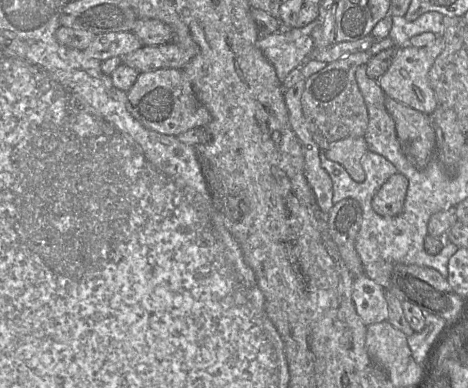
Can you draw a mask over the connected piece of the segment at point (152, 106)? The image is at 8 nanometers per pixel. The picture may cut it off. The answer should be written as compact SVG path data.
M160 68L141 72L127 91L127 109L146 128L161 134L178 136L192 128L206 127L211 113L197 97L182 69Z

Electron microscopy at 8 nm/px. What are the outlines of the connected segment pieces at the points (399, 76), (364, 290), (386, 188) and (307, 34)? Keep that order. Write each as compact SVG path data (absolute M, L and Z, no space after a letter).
M442 35L437 36L434 43L430 46L414 47L409 44L400 48L386 73L378 79L378 84L385 95L431 116L438 107L438 101L431 88L428 74L435 59L443 49L444 39Z
M366 274L354 279L352 299L358 315L367 327L387 321L385 289Z
M400 172L390 176L372 199L373 210L385 217L399 215L403 211L409 186L408 179Z
M322 15L314 21L302 28L283 28L277 32L269 34L264 38L258 39L258 46L266 56L266 58L275 67L278 79L283 83L289 72L303 65L303 60L310 57L311 51L314 49L314 41L312 39L312 30L321 24Z

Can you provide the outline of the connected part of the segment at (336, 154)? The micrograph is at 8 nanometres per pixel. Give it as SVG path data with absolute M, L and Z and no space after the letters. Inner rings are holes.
M364 136L346 137L332 143L326 150L326 157L341 164L356 182L365 180L361 158L368 151Z

